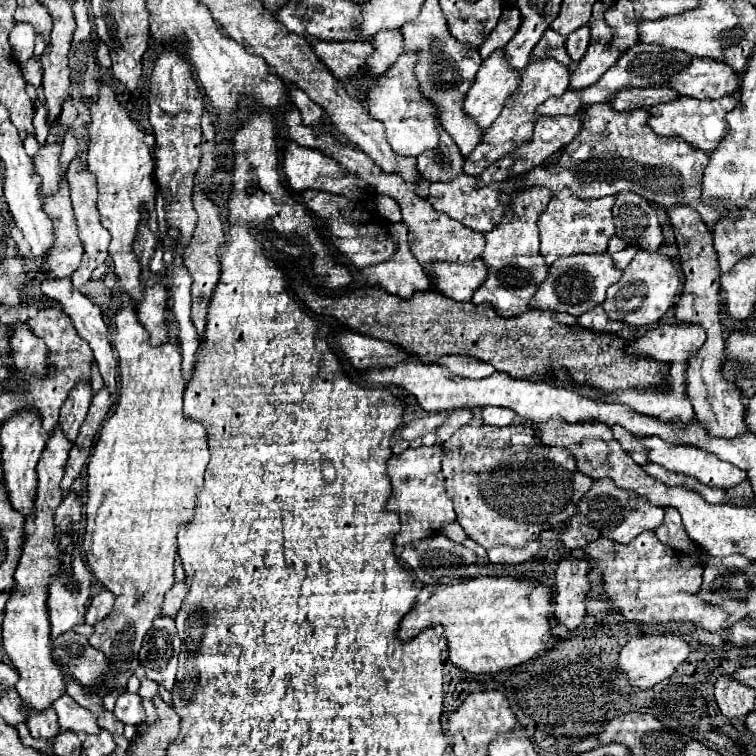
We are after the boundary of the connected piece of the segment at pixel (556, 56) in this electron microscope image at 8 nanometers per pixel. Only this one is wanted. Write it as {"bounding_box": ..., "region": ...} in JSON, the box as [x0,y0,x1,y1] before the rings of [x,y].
{"bounding_box":[533,30,571,68],"region":[[[547,30],[543,34],[543,38],[533,48],[533,56],[535,56],[535,60],[553,58],[559,64],[571,68],[571,58],[569,58],[569,54],[565,50],[565,38],[561,34],[555,34],[555,30]]]}

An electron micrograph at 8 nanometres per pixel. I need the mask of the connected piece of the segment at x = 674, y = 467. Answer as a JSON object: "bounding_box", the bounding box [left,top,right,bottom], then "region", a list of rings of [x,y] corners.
{"bounding_box":[639,436,747,488],"region":[[[643,436],[639,438],[643,448],[647,450],[647,456],[651,462],[671,470],[671,472],[679,472],[679,474],[687,474],[687,476],[693,476],[697,478],[699,482],[707,484],[707,486],[715,486],[715,488],[731,488],[743,480],[747,480],[747,474],[743,470],[739,470],[737,466],[731,466],[731,462],[723,462],[723,460],[717,460],[715,454],[711,452],[705,452],[697,446],[691,446],[691,444],[675,444],[675,442],[665,442],[657,436]]]}

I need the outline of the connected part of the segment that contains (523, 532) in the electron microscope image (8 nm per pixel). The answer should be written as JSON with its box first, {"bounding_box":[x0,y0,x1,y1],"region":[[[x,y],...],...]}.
{"bounding_box":[441,424,593,548],"region":[[[513,424],[505,428],[497,426],[461,426],[449,440],[443,444],[441,458],[441,482],[455,506],[457,522],[463,526],[465,534],[483,548],[493,548],[499,544],[507,546],[525,546],[529,540],[535,540],[543,530],[549,530],[553,522],[571,518],[577,510],[579,498],[591,488],[593,480],[581,474],[571,458],[569,450],[543,446],[535,436],[531,426]]]}

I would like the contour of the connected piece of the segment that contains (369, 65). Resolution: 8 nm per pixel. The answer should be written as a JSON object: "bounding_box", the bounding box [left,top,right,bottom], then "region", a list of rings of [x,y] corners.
{"bounding_box":[365,30,403,78],"region":[[[381,30],[371,38],[373,52],[367,56],[365,62],[365,76],[375,78],[377,74],[385,72],[389,66],[395,64],[397,56],[403,52],[401,30]]]}

